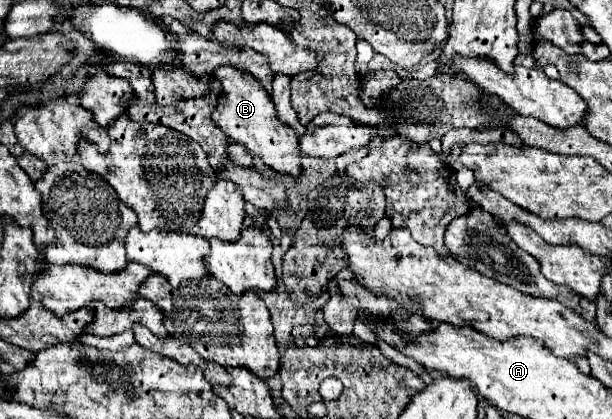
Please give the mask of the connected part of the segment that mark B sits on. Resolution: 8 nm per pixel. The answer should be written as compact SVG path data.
M232 66L216 70L216 78L222 82L224 90L224 96L216 108L216 124L222 128L222 132L230 140L242 144L252 156L262 158L264 164L274 172L298 178L302 174L298 134L278 120L276 106L260 82L256 82L256 78L248 78L240 70L232 70Z

